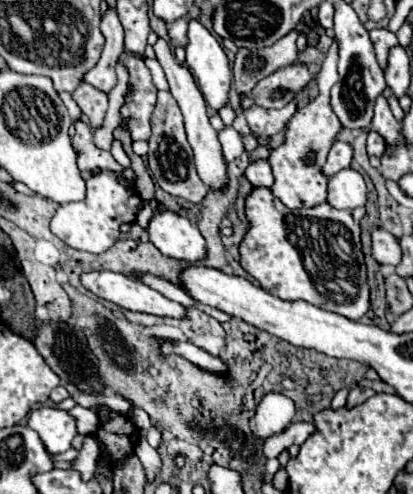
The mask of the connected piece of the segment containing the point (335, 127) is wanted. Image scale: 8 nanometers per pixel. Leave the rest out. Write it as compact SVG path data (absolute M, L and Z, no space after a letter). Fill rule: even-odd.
M337 44L331 46L327 52L327 58L323 62L321 74L319 74L319 96L299 108L295 116L287 122L287 132L285 132L285 142L275 148L269 156L269 164L273 168L275 184L273 184L273 194L287 206L287 208L311 208L315 204L321 204L327 200L327 182L329 178L321 172L327 154L341 130L339 118L329 106L329 90L335 84L337 76Z

